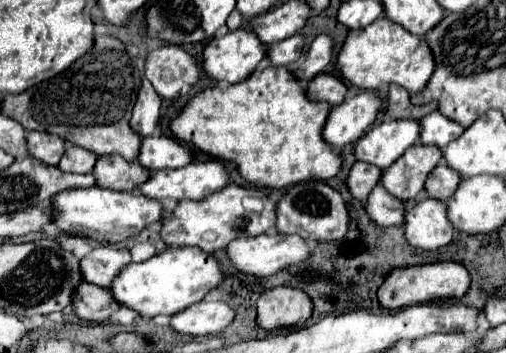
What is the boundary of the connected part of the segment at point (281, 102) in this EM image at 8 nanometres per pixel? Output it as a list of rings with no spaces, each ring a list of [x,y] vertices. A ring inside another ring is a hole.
[[[267,67],[263,71],[251,73],[245,81],[227,85],[227,91],[219,87],[205,89],[191,97],[191,101],[183,107],[183,111],[171,121],[169,129],[175,139],[181,143],[193,145],[195,149],[225,161],[233,163],[239,175],[253,183],[259,189],[283,189],[301,181],[311,179],[331,179],[341,169],[341,155],[335,155],[333,149],[323,141],[321,129],[329,115],[331,105],[321,101],[309,101],[305,89],[297,83],[297,79],[285,67]]]

